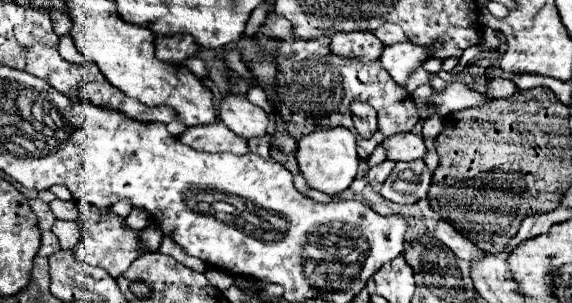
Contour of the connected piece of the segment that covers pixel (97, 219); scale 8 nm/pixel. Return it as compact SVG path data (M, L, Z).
M76 202L80 208L78 222L82 226L82 238L78 246L72 250L76 260L90 264L90 266L100 266L104 268L110 276L118 278L138 256L140 256L140 232L130 230L124 222L124 218L108 212L108 210L98 210L86 202Z

